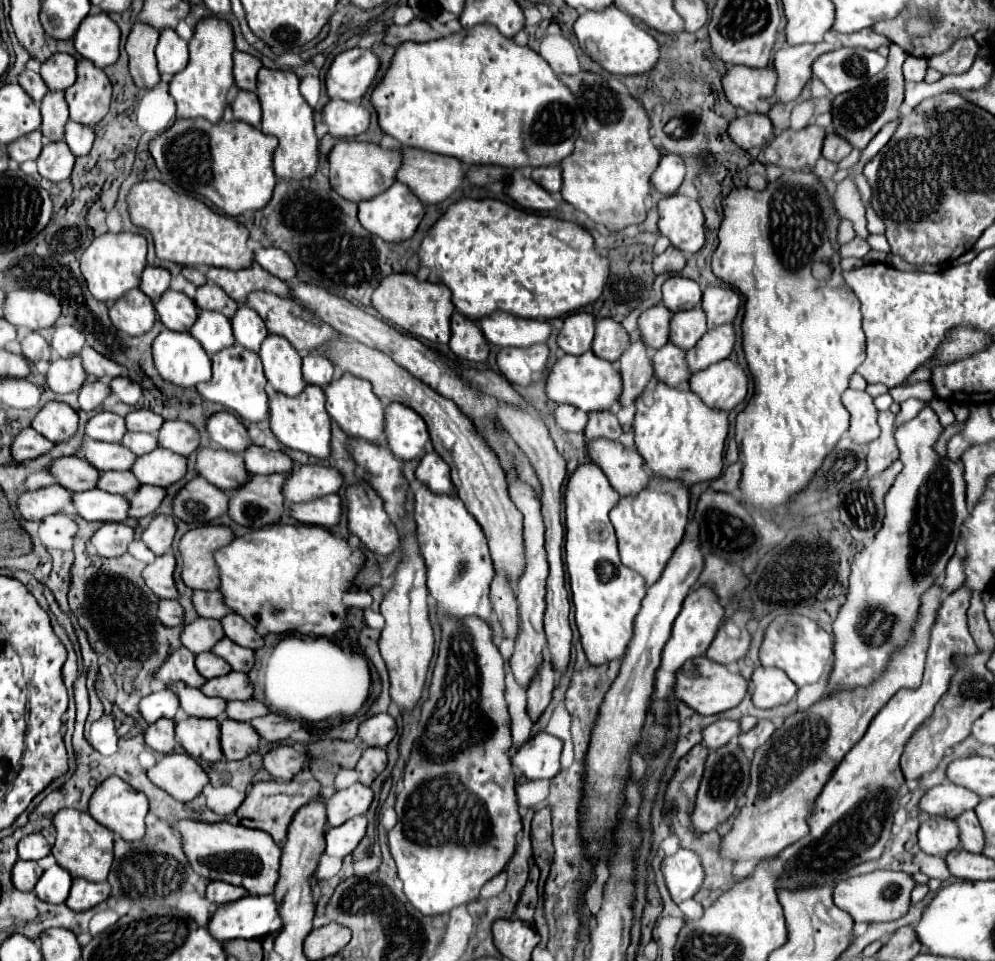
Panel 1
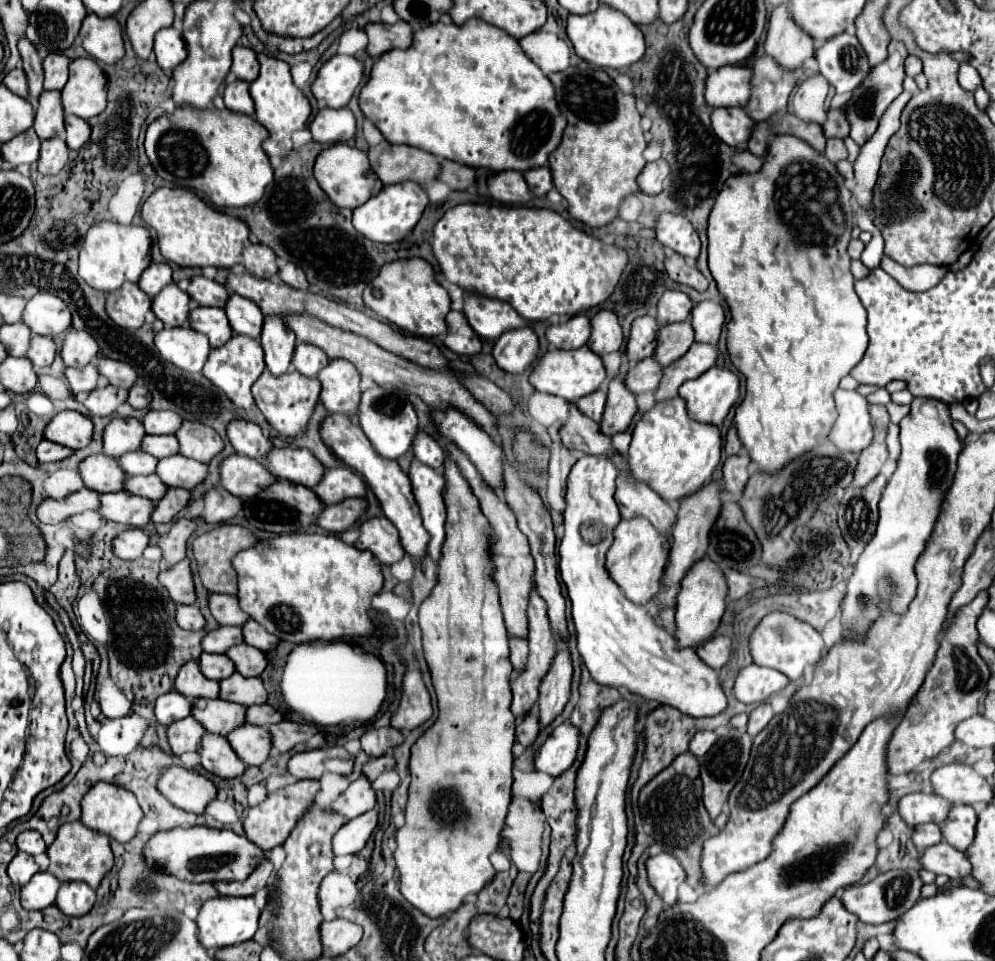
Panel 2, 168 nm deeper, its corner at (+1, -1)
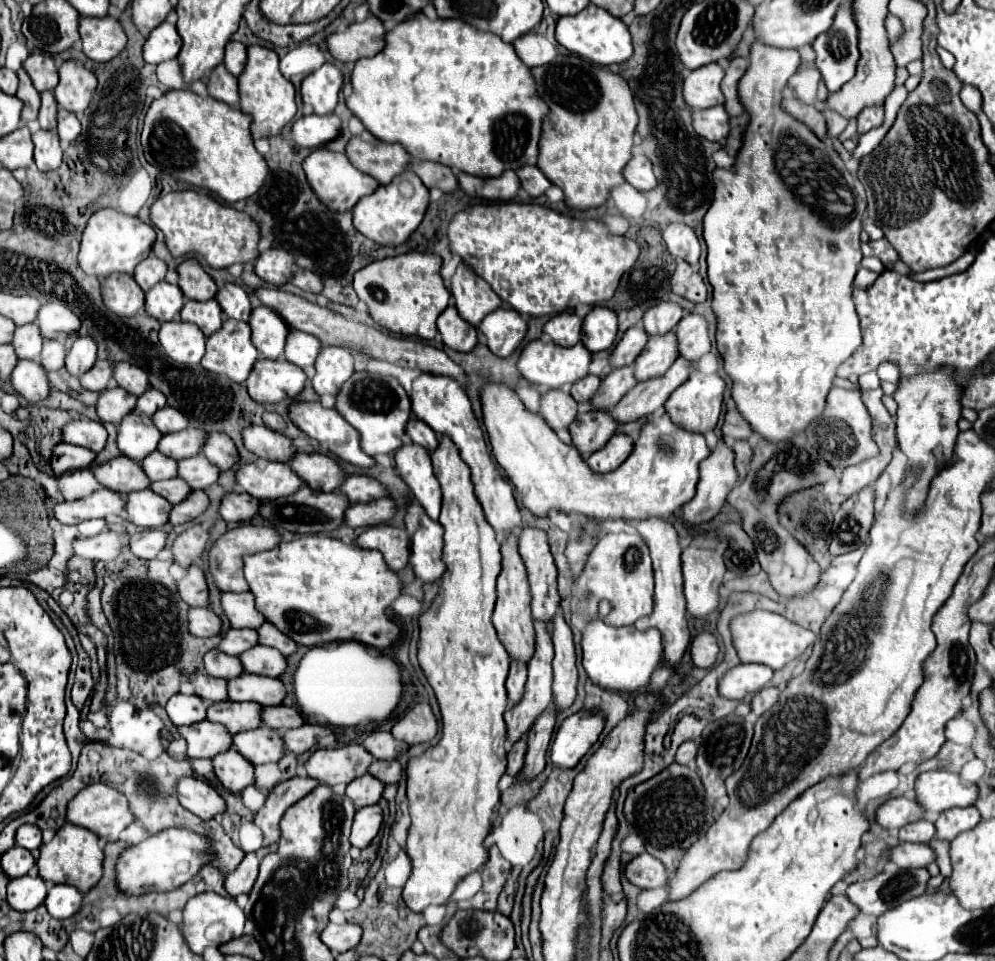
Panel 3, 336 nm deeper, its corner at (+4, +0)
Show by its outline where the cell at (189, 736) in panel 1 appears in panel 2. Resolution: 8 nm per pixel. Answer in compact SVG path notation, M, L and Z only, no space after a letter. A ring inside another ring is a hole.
M205 732L197 754L201 758L201 766L207 772L213 772L221 778L239 776L239 772L243 772L243 768L245 768L245 764L235 756L235 752L231 752L227 738L219 736L219 734Z

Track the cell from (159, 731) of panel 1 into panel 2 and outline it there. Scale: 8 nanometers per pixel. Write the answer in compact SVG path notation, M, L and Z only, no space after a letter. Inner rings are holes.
M187 716L185 720L177 720L167 726L167 740L171 746L171 752L175 756L183 752L195 752L199 748L199 736L203 736L203 726L197 724L193 716Z

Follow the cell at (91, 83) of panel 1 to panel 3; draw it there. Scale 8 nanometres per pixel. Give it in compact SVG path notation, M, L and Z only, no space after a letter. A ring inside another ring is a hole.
M64 61L58 69L60 83L54 89L56 101L60 107L72 111L72 113L82 113L96 89L96 77L92 71L84 69L78 61Z

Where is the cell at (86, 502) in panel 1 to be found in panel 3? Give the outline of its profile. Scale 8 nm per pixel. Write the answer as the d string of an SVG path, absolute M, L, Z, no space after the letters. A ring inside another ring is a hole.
M150 489L134 491L134 493L128 493L126 499L128 499L126 513L134 525L154 529L154 527L162 527L168 523L172 503L156 495L154 491Z

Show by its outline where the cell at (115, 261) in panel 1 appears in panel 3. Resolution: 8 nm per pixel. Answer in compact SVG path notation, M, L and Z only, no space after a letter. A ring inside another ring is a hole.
M112 207L98 209L88 219L88 225L84 229L78 263L84 271L88 271L88 275L96 275L100 279L104 279L104 275L110 273L134 273L136 265L150 255L154 241L156 241L154 227L150 227L142 219L120 213Z

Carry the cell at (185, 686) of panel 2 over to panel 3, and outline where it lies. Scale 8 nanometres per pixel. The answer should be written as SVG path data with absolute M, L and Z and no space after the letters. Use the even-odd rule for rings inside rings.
M196 673L196 677L192 679L196 685L196 695L210 701L210 703L218 703L218 701L228 701L228 681L226 679L218 679L218 677L210 677L204 673Z

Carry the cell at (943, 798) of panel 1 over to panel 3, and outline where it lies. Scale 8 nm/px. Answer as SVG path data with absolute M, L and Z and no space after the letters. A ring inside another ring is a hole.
M914 797L888 799L876 809L876 821L886 829L904 827L922 817L924 817L924 811L920 811L920 805L914 801Z

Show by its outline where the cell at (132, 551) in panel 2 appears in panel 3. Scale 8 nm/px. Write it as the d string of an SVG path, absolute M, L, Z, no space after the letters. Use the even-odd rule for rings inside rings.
M144 529L130 539L130 549L136 557L142 559L156 559L156 555L164 549L168 533L160 529Z

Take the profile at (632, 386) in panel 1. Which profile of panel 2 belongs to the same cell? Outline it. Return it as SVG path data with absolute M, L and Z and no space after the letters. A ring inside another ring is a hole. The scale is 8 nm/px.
M613 378L609 382L607 392L607 408L603 414L601 432L607 436L613 436L617 432L623 432L629 428L633 416L637 412L637 398L631 394L625 386L623 378Z

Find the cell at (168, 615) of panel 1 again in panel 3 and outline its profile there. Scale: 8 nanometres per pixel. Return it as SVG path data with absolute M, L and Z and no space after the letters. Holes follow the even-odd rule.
M190 609L188 613L190 619L190 631L196 637L212 637L218 635L222 629L220 617L212 609Z

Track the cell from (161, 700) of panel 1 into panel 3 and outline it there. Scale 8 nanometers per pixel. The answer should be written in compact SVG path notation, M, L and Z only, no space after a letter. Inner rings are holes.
M176 693L168 705L166 711L172 719L174 725L182 727L182 725L192 725L192 723L200 723L206 719L206 709L208 709L208 701L200 699L198 695L184 695L184 693Z

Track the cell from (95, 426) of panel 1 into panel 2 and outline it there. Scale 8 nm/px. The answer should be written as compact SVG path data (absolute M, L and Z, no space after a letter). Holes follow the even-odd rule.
M113 418L103 430L103 450L107 456L121 456L123 452L137 450L143 436L143 424L137 418Z

